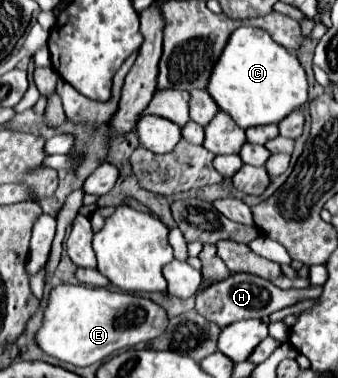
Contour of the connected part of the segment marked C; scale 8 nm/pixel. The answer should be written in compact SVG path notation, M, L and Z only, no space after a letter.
M237 27L213 65L205 91L221 111L231 115L241 129L247 129L279 123L289 111L299 109L299 105L307 101L307 77L297 57L277 45L267 31L257 27Z

